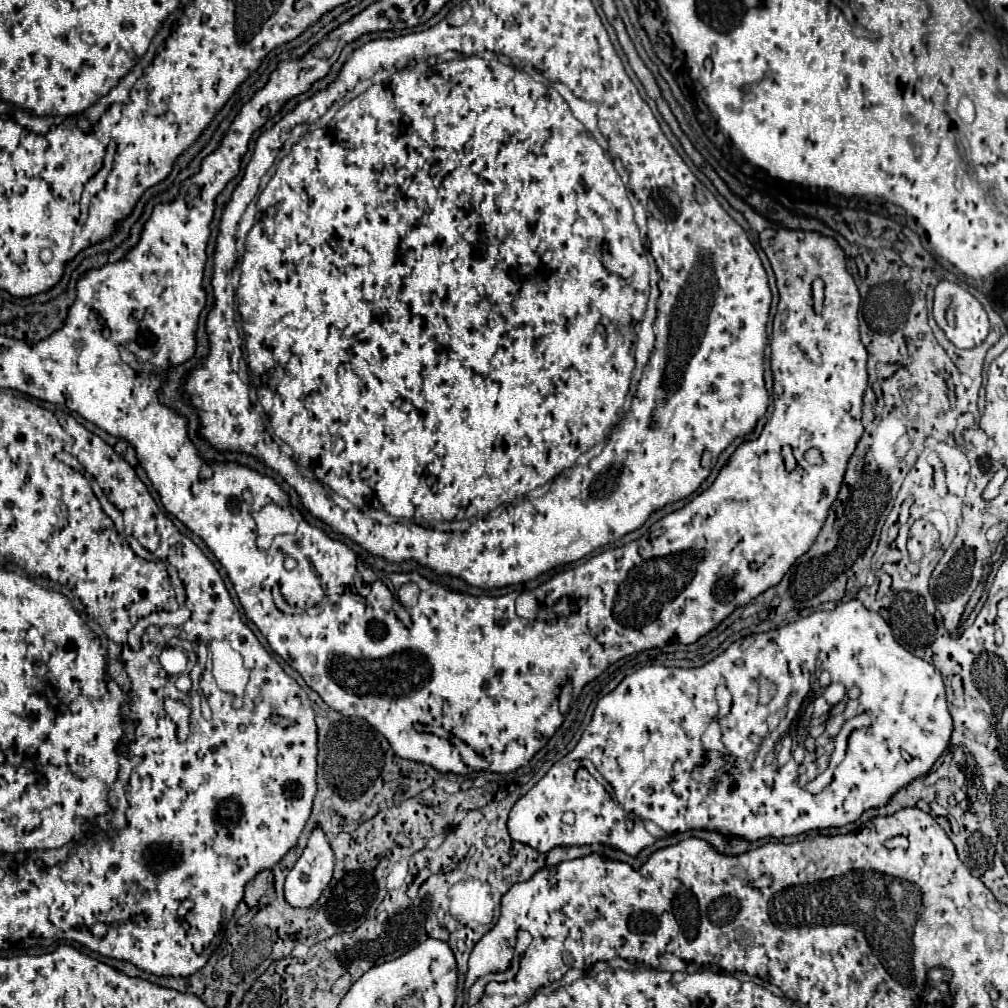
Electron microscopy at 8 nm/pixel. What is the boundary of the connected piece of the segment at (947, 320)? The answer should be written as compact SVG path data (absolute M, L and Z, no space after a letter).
M942 280L935 287L933 317L956 348L974 348L980 342L984 342L984 338L988 334L988 316L986 316L982 304L970 292L966 292L964 288L960 288L954 282Z

